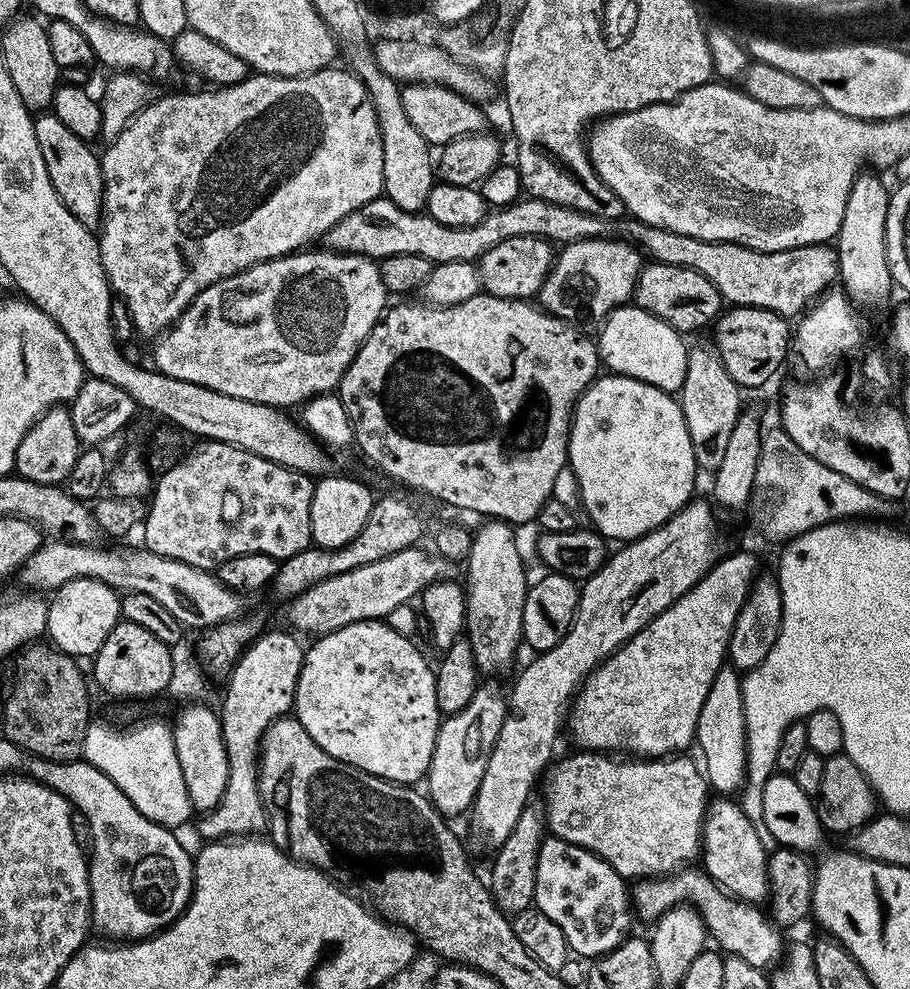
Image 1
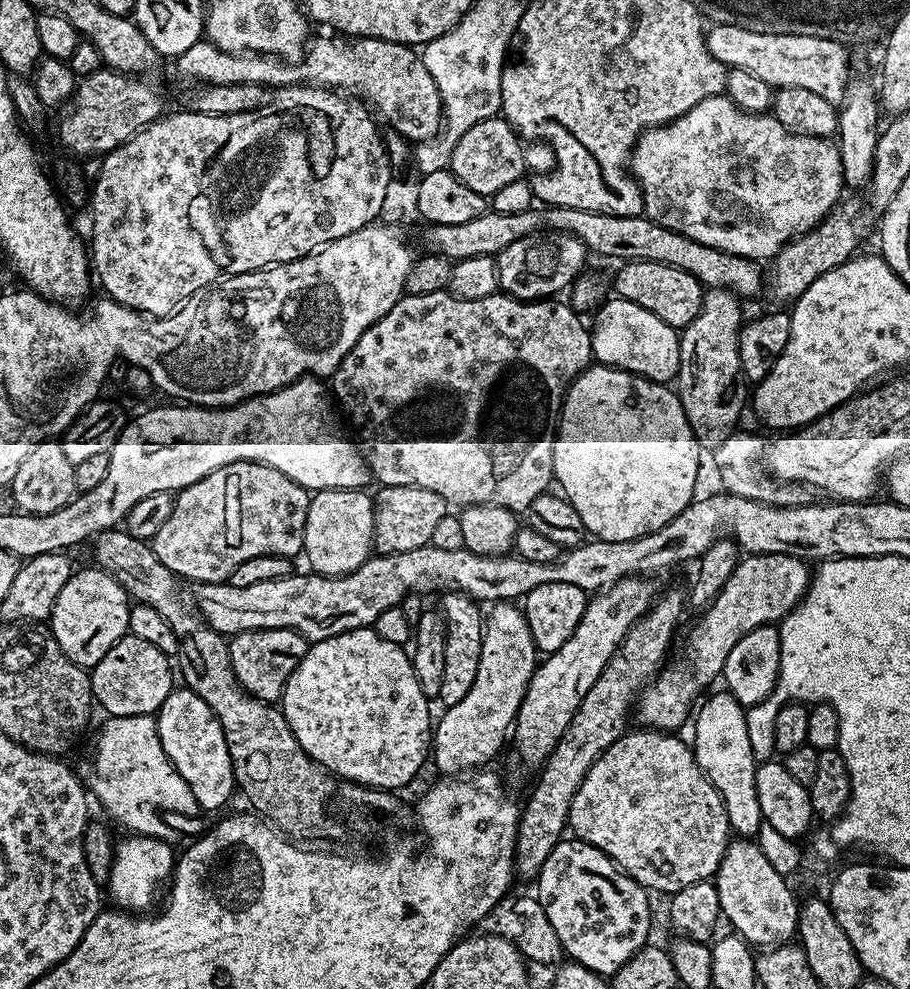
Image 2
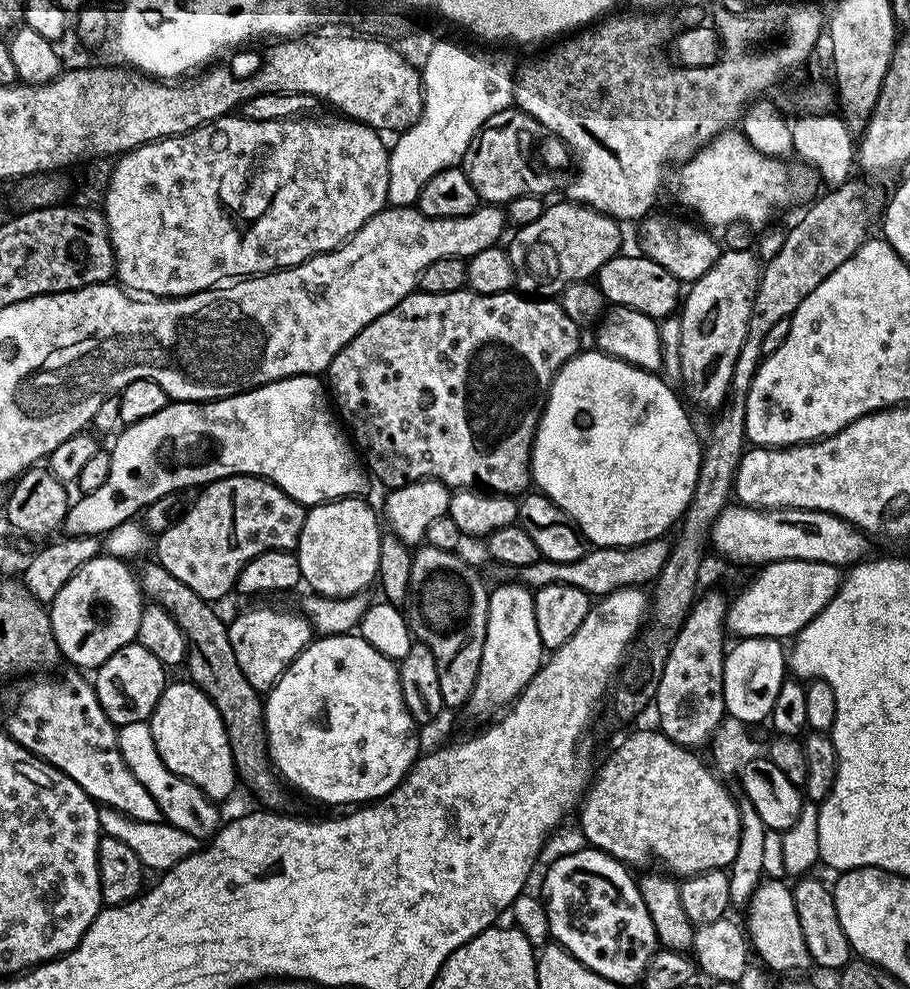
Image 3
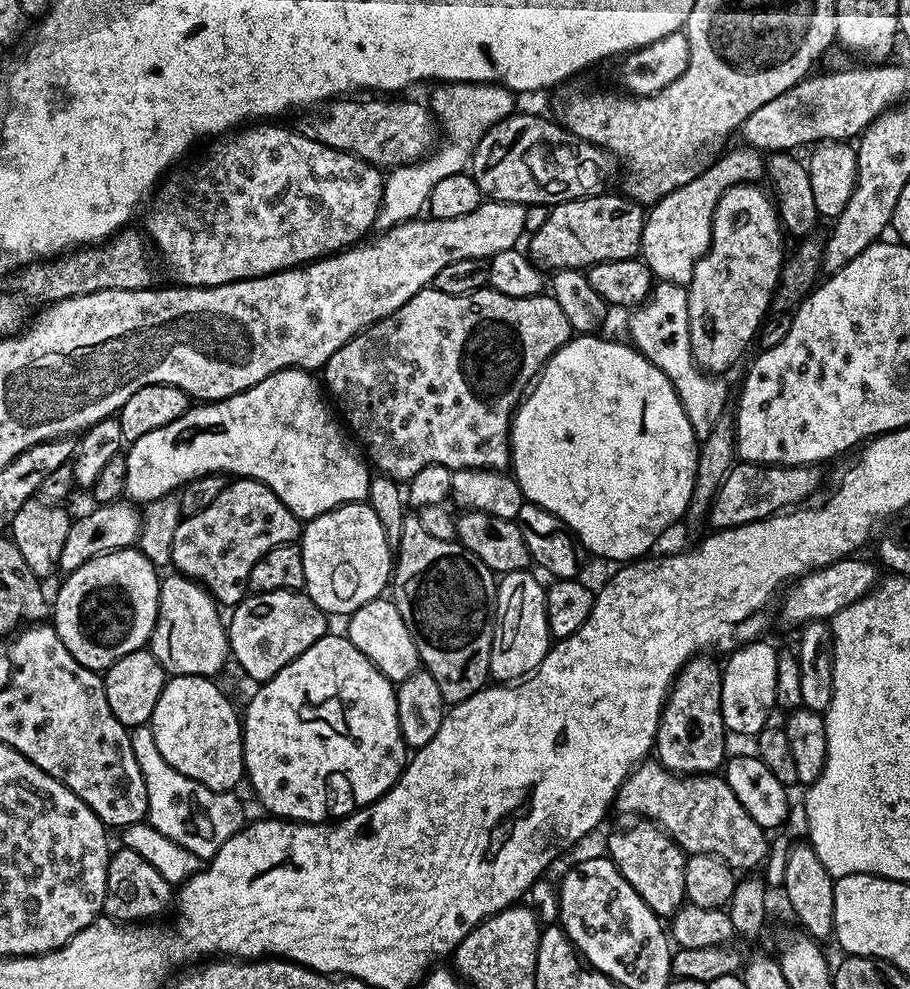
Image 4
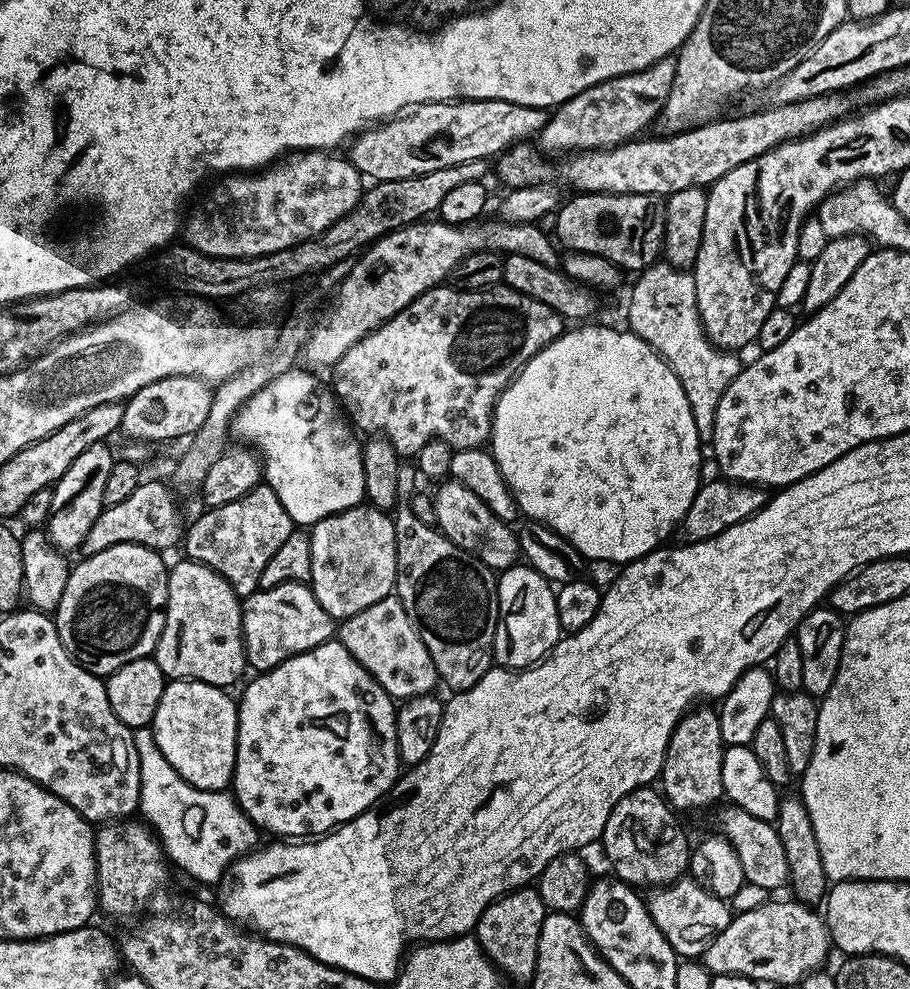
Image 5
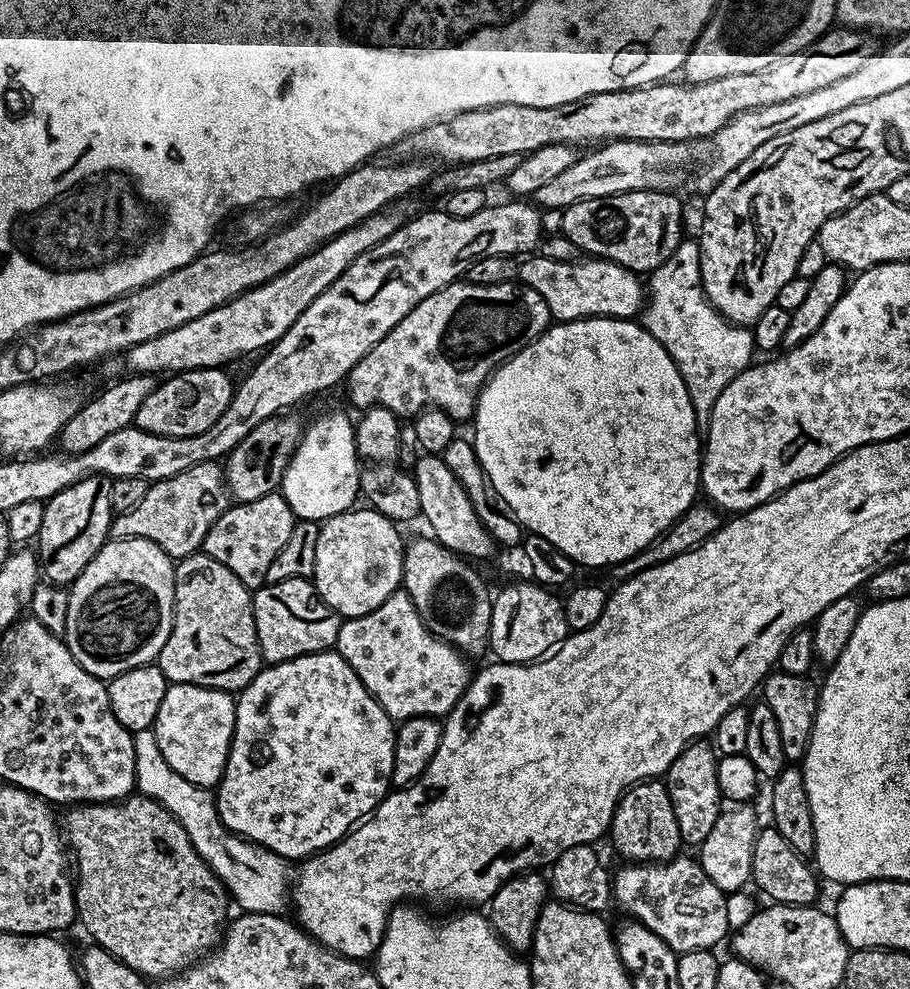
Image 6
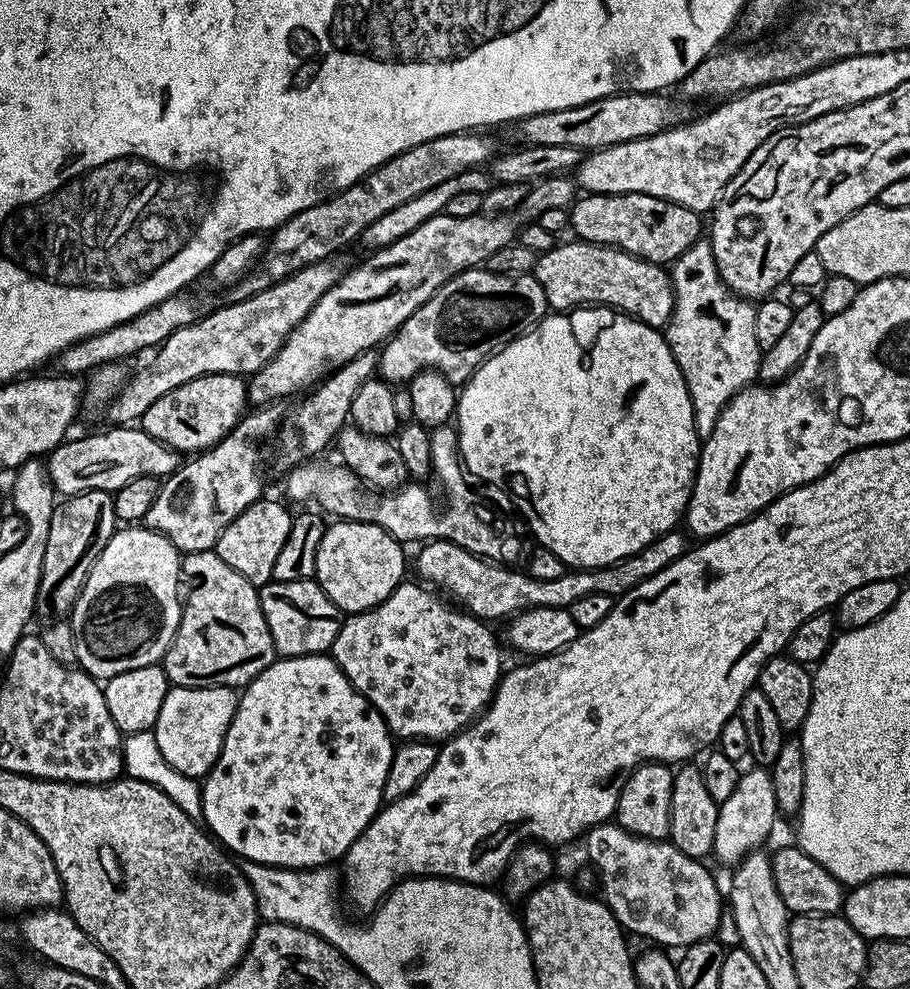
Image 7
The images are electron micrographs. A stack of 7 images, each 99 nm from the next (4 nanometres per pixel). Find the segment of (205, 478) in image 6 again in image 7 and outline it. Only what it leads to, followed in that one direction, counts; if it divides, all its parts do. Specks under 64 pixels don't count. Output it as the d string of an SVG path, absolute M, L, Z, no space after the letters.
M260 406L249 411L214 447L185 459L161 483L158 498L143 520L143 527L162 534L177 552L211 552L218 538L242 510L261 499L260 464L264 447L269 447L282 419L276 406Z

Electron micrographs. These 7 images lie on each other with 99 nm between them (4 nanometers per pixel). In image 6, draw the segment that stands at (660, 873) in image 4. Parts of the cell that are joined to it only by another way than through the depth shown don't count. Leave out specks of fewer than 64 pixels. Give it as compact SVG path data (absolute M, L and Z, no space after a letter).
M663 779L641 780L625 791L612 811L611 836L621 861L650 864L677 859L676 851L682 848L678 818L674 818L674 806Z

